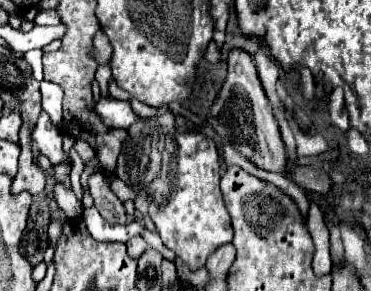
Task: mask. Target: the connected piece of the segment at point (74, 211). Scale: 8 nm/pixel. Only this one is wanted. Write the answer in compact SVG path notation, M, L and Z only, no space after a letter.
M56 183L54 186L54 197L58 207L65 212L69 219L76 218L82 214L82 204L71 189Z

